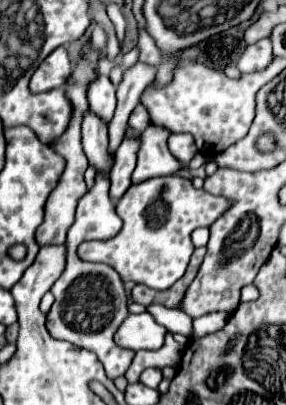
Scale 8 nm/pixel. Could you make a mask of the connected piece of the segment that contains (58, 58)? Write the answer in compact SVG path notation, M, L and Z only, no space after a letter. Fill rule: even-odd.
M61 46L57 50L53 50L41 62L41 66L35 70L35 74L33 74L31 82L29 82L29 90L33 94L41 94L41 92L59 88L59 86L63 86L69 80L71 72L73 72L73 68L71 68L67 50Z

